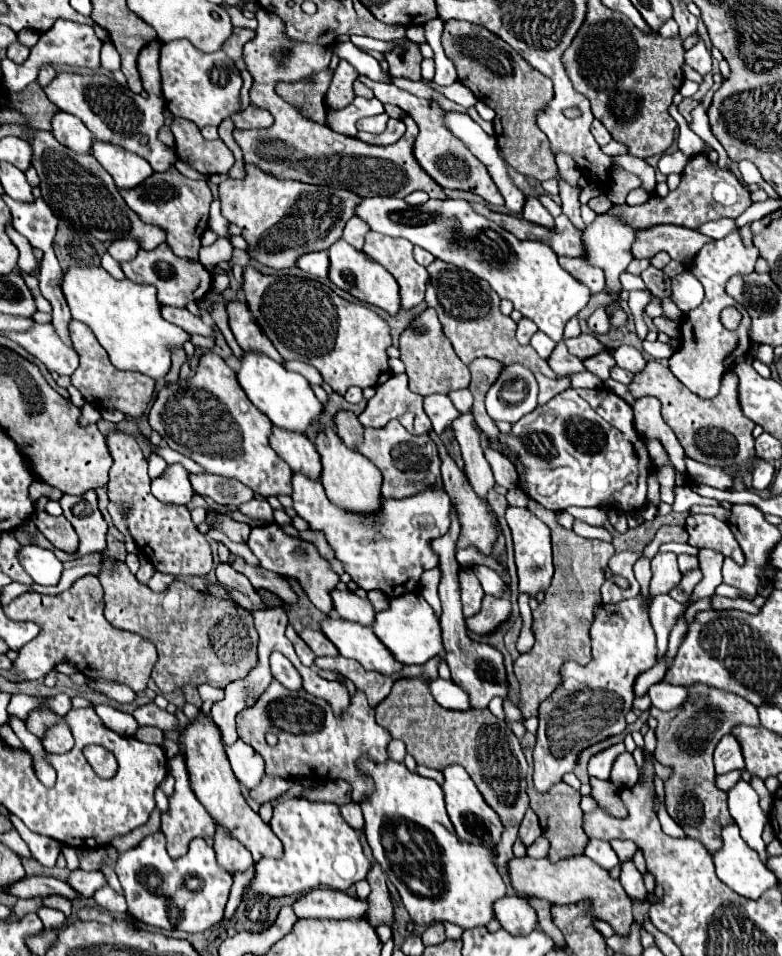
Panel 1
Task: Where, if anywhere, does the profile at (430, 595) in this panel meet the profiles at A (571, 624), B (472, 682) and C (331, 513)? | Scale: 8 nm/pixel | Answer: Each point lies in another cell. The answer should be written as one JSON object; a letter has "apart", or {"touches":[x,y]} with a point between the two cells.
{"A":"apart","B":{"touches":[437,591]},"C":{"touches":[422,573]}}

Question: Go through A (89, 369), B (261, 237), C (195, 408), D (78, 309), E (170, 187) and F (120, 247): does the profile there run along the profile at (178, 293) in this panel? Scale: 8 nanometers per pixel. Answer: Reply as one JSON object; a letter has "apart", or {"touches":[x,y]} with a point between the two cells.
{"A":"apart","B":"apart","C":"apart","D":{"touches":[147,284]},"E":{"touches":[178,255]},"F":{"touches":[133,258]}}

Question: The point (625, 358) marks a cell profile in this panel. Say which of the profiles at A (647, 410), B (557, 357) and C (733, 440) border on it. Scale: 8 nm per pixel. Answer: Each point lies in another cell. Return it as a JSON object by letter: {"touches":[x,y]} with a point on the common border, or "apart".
{"A":"apart","B":"apart","C":{"touches":[643,368]}}

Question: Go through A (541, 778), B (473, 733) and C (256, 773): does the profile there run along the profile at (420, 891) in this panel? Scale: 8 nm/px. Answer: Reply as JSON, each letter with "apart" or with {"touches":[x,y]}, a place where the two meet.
{"A":"apart","B":{"touches":[495,859]},"C":"apart"}

